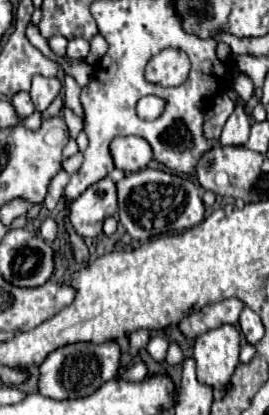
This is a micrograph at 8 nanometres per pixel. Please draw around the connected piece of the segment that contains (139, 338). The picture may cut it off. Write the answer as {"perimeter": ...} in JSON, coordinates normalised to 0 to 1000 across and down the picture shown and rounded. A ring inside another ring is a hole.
{"perimeter":[[[539,790],[502,795],[502,800],[487,800],[487,805],[480,805],[480,843],[472,843],[472,848],[457,848],[457,858],[450,858],[450,882],[472,882],[472,877],[480,877],[480,867],[509,858],[509,843],[517,843],[517,839],[532,839],[532,834],[546,829],[554,810],[561,810],[561,800],[554,800],[554,795],[539,795]]]}

